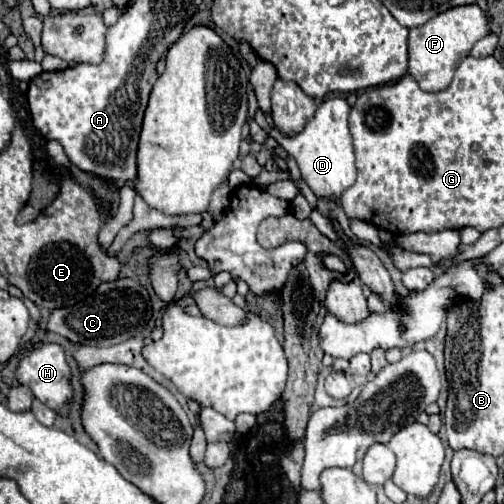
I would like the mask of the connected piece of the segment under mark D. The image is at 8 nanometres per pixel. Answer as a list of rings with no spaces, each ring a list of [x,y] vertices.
[[[342,97],[326,99],[318,107],[314,119],[304,127],[304,131],[298,133],[296,137],[288,137],[288,139],[268,124],[260,109],[256,112],[254,120],[266,131],[268,136],[277,140],[288,151],[288,155],[292,155],[296,159],[302,179],[306,181],[306,185],[314,191],[314,195],[318,199],[338,199],[342,195],[342,191],[352,187],[356,181],[352,135],[348,131],[348,123],[346,123],[348,113],[350,113],[350,105],[346,103],[346,99],[342,99]]]

